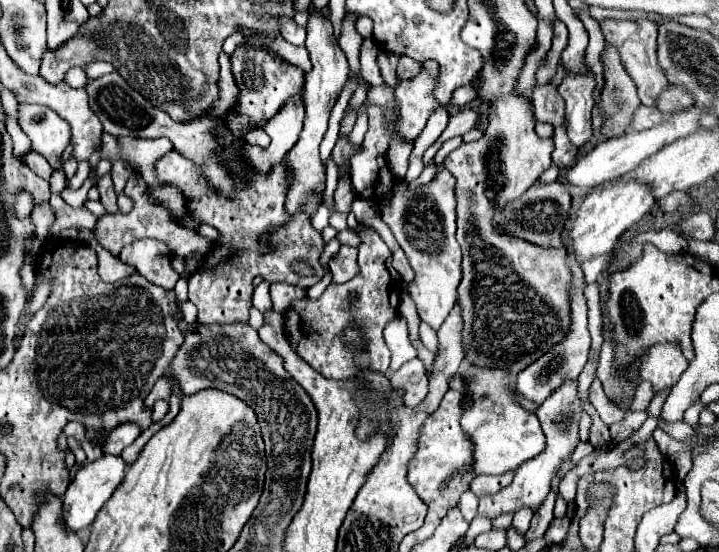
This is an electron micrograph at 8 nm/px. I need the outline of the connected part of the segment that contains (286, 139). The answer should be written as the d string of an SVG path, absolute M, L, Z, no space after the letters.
M300 90L290 100L286 100L278 114L262 127L272 138L270 148L262 150L258 146L246 146L246 160L250 160L254 168L272 168L272 164L282 162L302 132L304 116L304 92Z

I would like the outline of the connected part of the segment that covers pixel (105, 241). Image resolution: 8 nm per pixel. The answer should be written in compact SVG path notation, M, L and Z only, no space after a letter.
M132 172L132 176L128 178L126 188L124 188L124 194L134 202L132 212L126 214L126 216L122 216L122 218L102 216L102 218L96 222L96 228L94 228L94 234L98 236L98 242L100 242L106 250L110 250L114 256L118 256L120 250L122 250L126 244L136 242L136 240L140 240L140 238L154 238L154 240L160 240L160 242L164 242L164 244L170 248L172 254L182 256L182 258L186 258L190 252L194 252L194 250L198 250L198 248L200 248L202 254L206 254L206 252L210 250L210 244L212 244L210 240L202 238L198 232L186 230L180 222L176 222L174 218L170 218L164 208L156 206L156 204L148 198L148 194L146 194L146 184L144 184L142 176L138 176L136 172Z

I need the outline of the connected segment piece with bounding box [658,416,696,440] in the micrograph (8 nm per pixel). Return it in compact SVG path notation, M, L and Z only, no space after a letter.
M658 416L658 426L662 426L664 432L666 432L668 436L676 438L676 440L686 440L686 438L690 438L690 436L696 434L696 430L692 430L690 424L682 422L682 420L680 420L680 422L666 422L666 420L662 420L662 418Z

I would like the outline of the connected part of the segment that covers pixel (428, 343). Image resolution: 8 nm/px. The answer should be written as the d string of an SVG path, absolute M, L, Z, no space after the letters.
M421 320L419 324L419 335L424 346L430 348L432 352L436 352L438 349L437 331L430 328L428 324Z

